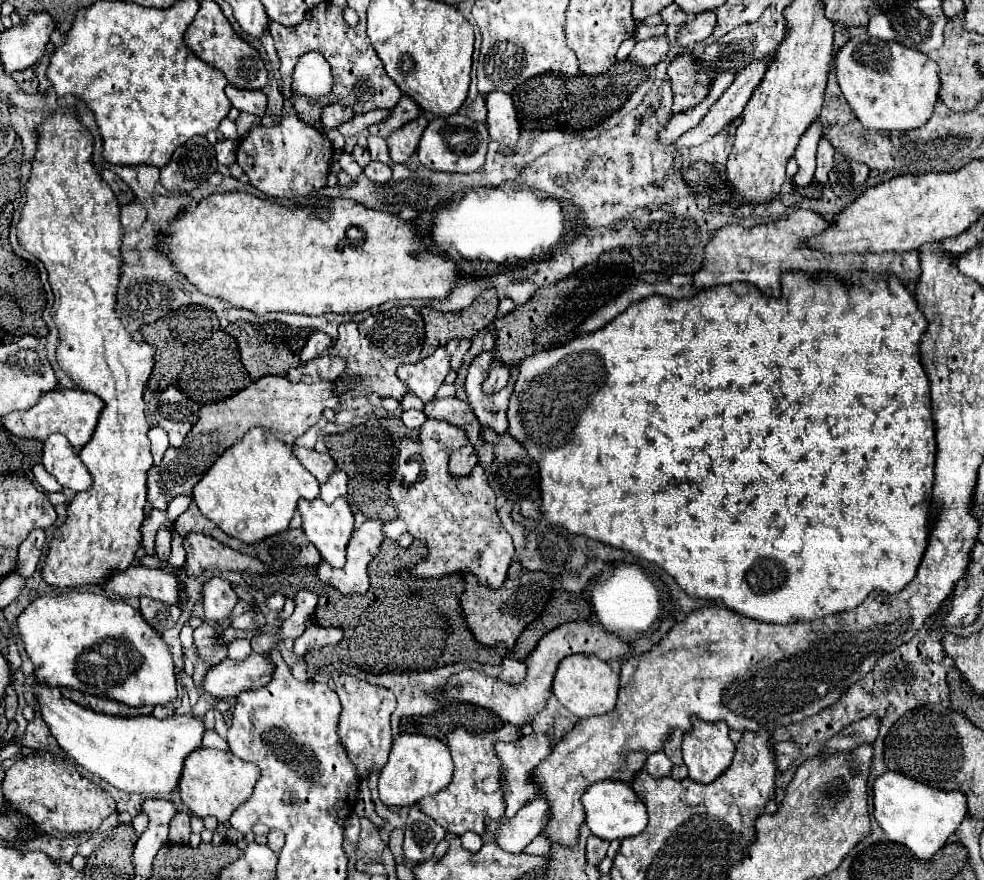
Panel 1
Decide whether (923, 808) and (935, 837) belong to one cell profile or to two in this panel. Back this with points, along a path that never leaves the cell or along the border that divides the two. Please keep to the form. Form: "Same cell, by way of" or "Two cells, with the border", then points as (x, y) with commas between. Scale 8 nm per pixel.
Same cell, by way of (930, 823)

